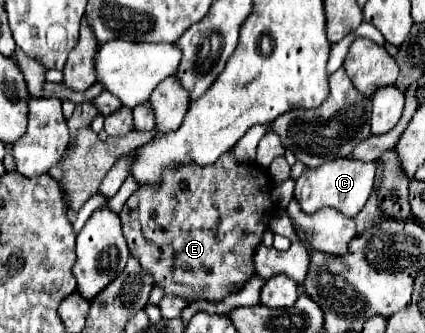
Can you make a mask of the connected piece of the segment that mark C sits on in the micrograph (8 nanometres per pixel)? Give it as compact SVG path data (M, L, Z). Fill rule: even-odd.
M341 158L341 160L333 160L329 164L321 164L321 168L309 168L303 176L297 178L295 198L301 206L301 210L307 214L313 214L325 206L331 206L331 208L339 210L343 216L353 218L365 206L365 202L373 190L377 166L379 166L379 160L363 162L363 160L353 160L353 158Z

